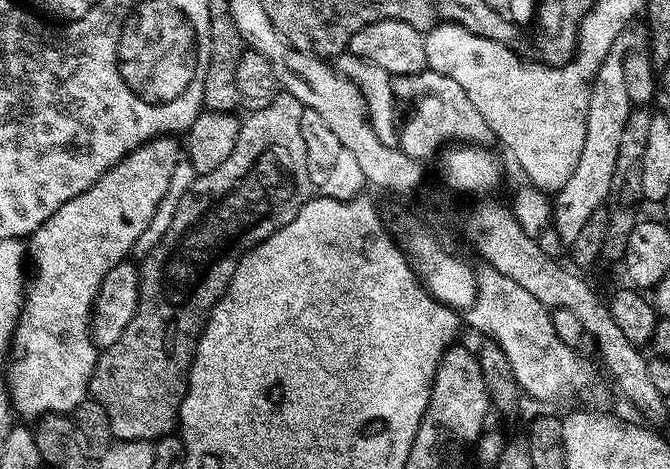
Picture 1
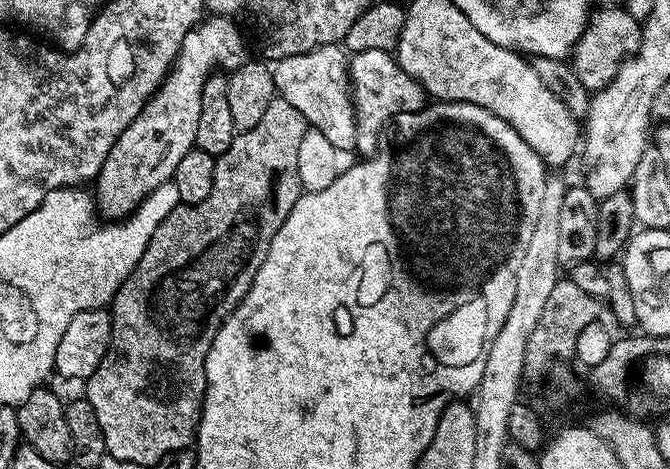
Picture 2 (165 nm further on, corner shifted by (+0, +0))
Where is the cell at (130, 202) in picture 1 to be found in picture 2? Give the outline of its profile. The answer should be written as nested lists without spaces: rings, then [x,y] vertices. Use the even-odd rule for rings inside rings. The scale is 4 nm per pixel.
[[[209,15],[191,28],[168,77],[148,99],[138,118],[122,130],[118,142],[110,146],[110,154],[106,154],[106,162],[102,162],[102,170],[94,181],[94,199],[105,221],[119,222],[131,216],[158,186],[171,181],[174,170],[178,170],[178,162],[196,147],[198,114],[202,114],[202,86],[206,86],[214,70],[235,70],[246,63],[244,36],[236,29],[236,22],[227,16]]]

